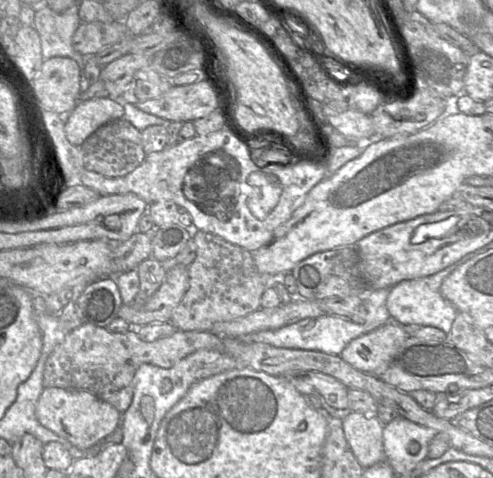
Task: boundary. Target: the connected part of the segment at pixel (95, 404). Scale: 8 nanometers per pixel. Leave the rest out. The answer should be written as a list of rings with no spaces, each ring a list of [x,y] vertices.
[[[57,387],[44,388],[36,406],[36,417],[41,425],[85,452],[121,425],[121,415],[114,406],[88,391]]]

